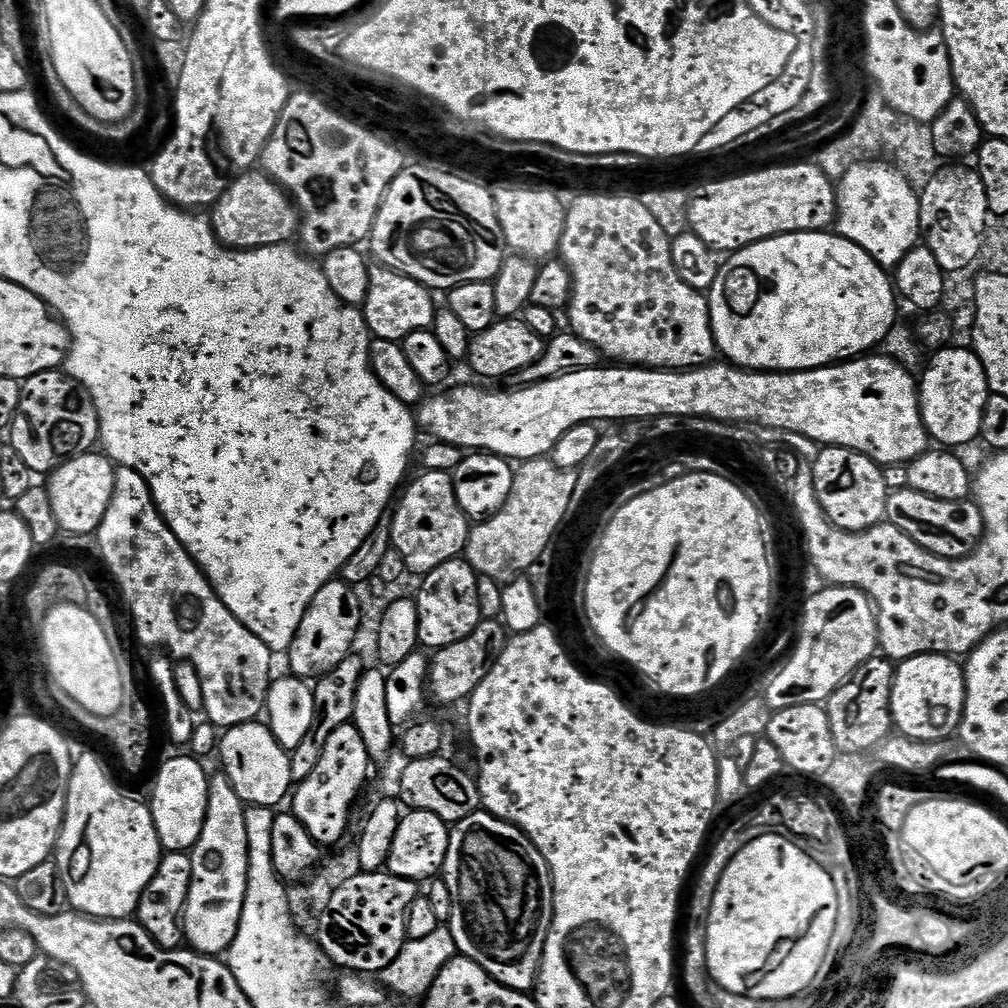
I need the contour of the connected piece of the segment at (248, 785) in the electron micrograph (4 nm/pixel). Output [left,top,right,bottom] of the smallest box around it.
[218,722,294,809]

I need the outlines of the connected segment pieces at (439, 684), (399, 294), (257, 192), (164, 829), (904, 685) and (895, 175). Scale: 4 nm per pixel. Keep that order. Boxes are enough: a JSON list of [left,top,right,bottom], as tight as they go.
[[427,619,510,705],[362,266,438,342],[210,170,298,248],[150,754,210,853],[892,652,965,742],[834,158,922,270]]

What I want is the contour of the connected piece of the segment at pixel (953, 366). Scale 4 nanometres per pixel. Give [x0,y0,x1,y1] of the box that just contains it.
[918,346,989,450]

